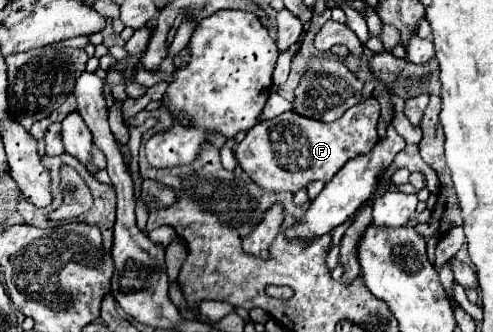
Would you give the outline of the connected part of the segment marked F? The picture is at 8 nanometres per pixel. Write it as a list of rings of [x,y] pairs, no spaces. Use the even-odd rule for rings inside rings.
[[[375,98],[355,104],[339,120],[327,124],[305,118],[297,112],[285,112],[277,120],[261,120],[239,142],[235,156],[243,172],[263,190],[295,192],[311,180],[329,182],[347,160],[359,152],[371,150],[377,142],[377,122],[381,106]]]

